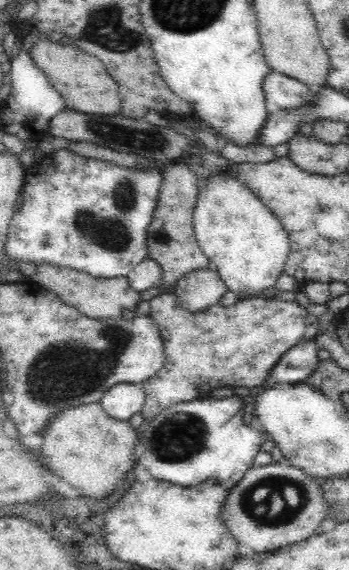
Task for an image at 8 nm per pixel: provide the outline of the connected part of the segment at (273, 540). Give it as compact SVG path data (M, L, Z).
M278 461L248 469L242 479L228 489L220 512L222 524L234 539L258 553L308 539L329 513L318 482L303 469Z

